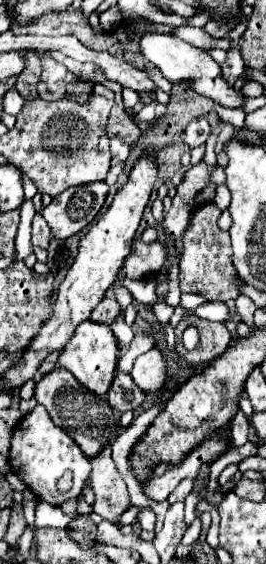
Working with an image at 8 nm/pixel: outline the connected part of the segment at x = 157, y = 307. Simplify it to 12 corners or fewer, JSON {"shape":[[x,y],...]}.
{"shape":[[165,303],[152,307],[156,318],[163,324],[169,322],[174,307]]}

